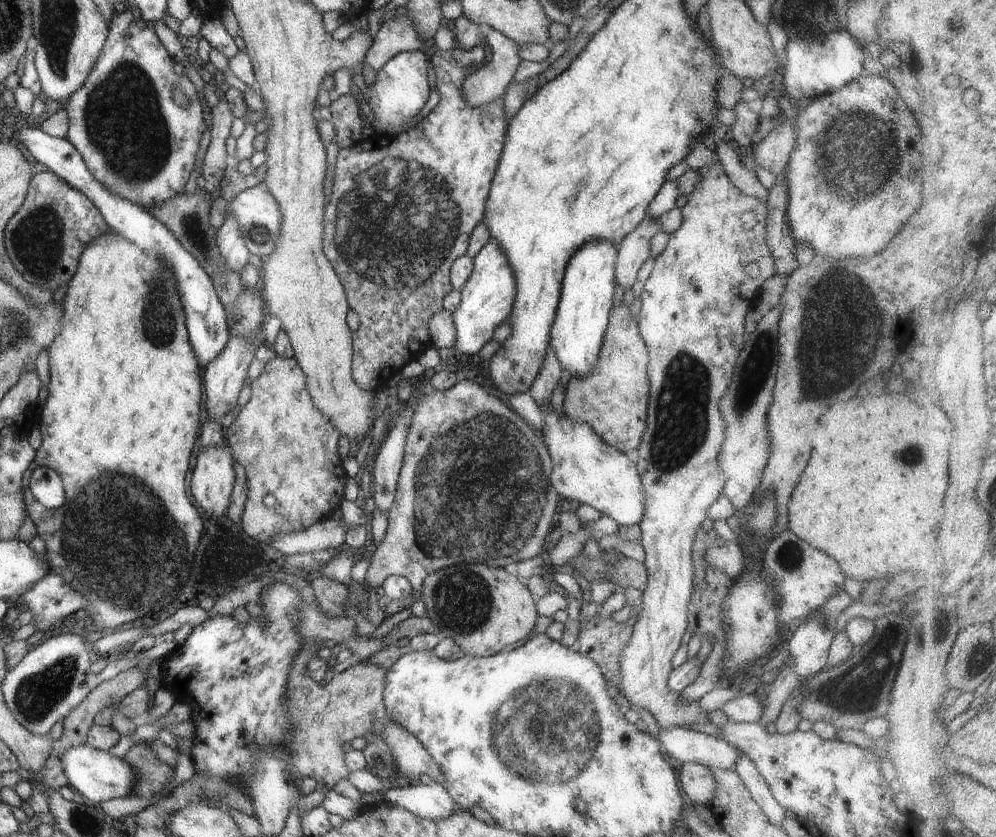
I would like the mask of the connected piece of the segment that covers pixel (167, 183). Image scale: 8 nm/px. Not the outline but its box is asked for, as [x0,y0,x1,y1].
[64,8,206,210]

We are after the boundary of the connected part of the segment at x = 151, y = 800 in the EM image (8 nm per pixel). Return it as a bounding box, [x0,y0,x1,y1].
[124,743,175,805]

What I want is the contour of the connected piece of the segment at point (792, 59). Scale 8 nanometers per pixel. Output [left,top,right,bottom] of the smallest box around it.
[783,26,867,107]

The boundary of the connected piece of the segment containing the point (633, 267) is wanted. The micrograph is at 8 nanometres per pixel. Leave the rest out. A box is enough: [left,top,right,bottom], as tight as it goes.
[615,216,660,291]

